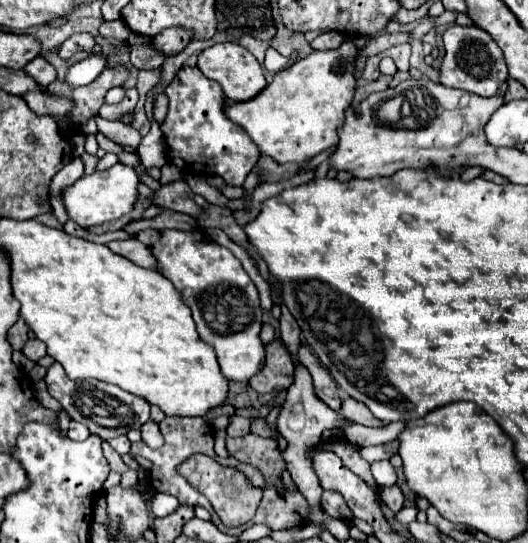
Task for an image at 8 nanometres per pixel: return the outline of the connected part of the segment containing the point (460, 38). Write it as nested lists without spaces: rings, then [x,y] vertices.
[[[453,24],[443,34],[445,56],[439,68],[439,84],[449,88],[461,88],[479,96],[495,96],[499,86],[507,78],[507,64],[499,44],[477,24],[459,26]]]

